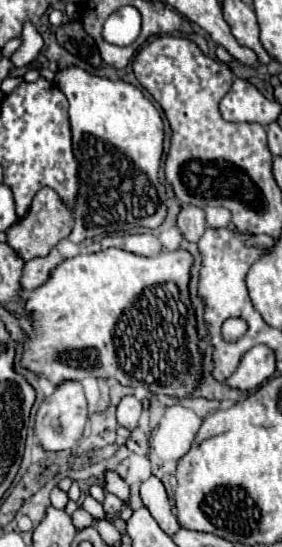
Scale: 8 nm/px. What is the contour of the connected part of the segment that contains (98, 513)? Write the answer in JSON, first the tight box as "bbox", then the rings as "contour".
{"bbox":[81,495,103,519],"contour":[[[87,495],[85,497],[85,501],[83,501],[83,505],[81,505],[87,513],[91,513],[93,517],[97,517],[97,519],[103,519],[103,505],[97,501],[97,499],[93,499],[91,495]]]}

